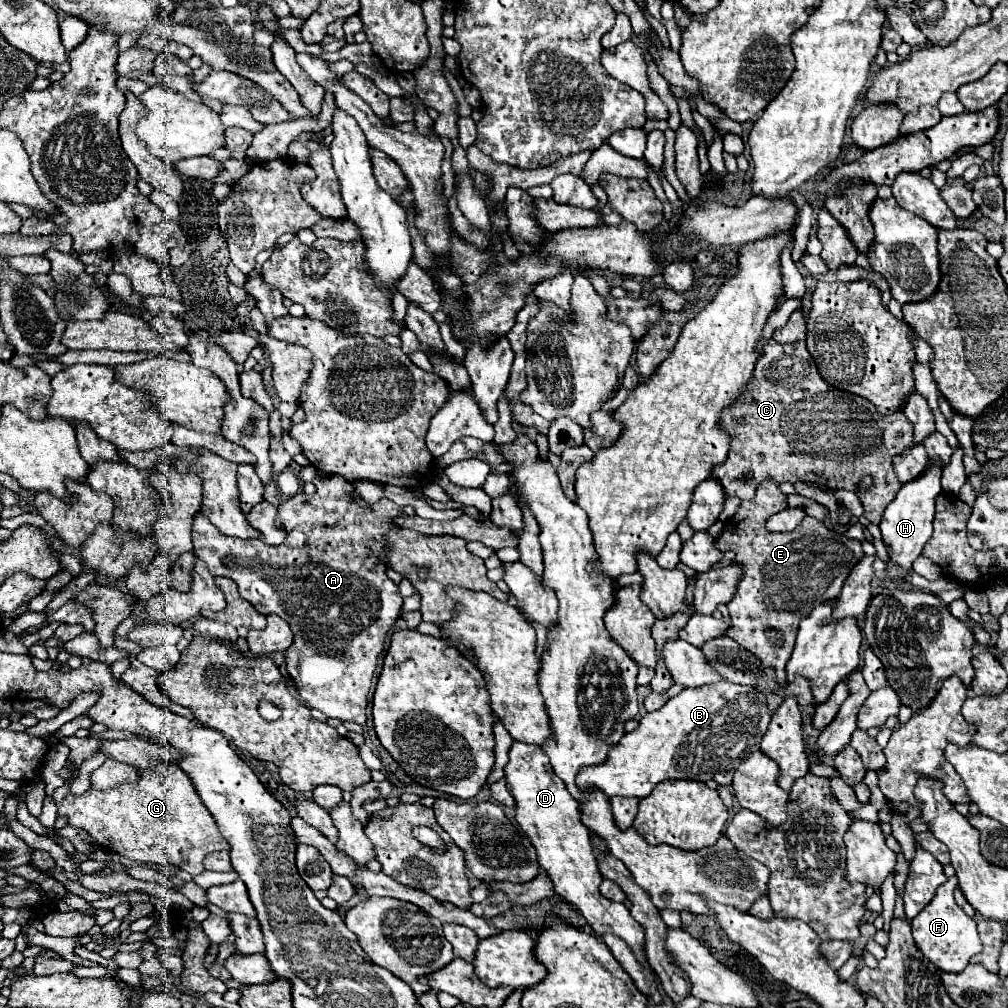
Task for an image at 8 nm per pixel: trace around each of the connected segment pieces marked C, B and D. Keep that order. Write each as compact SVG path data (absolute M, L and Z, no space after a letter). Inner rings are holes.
M770 340L764 348L764 354L756 362L750 388L736 400L734 406L724 408L720 416L722 428L730 436L730 450L726 462L714 468L712 478L720 482L726 498L736 496L740 500L752 500L756 488L764 480L774 480L778 484L812 482L828 490L856 492L862 498L866 520L870 524L880 524L886 506L902 488L902 482L896 478L892 458L914 446L910 422L906 422L904 414L880 416L872 402L826 386L818 374L818 368L814 366L814 360L810 358L810 352L806 350L804 340L792 344L778 344ZM864 476L872 476L872 486L862 492L858 486Z
M716 682L702 688L686 688L678 696L670 698L660 710L646 714L634 732L628 732L620 738L616 746L610 748L606 760L596 766L586 766L576 776L576 786L582 794L594 790L612 796L628 798L646 798L656 784L662 780L698 780L708 782L718 770L734 770L744 762L752 752L760 750L762 736L770 724L770 712L766 708L766 696L750 686L740 686L732 682Z
M514 742L510 748L510 762L506 764L506 786L516 800L516 822L530 838L538 852L540 866L550 874L556 894L566 898L574 908L582 912L588 926L598 936L614 934L628 942L636 958L648 966L644 956L644 928L630 916L624 904L610 902L598 892L602 876L598 872L598 862L592 854L590 832L580 820L580 806L576 798L566 790L564 782L554 774L546 752L534 744Z

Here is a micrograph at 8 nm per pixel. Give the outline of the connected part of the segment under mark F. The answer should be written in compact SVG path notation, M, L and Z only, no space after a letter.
M956 876L948 878L944 886L938 888L934 900L910 922L918 950L942 972L962 972L968 966L970 958L982 950L982 942L976 932L976 922L966 916L964 910L954 902L956 884Z

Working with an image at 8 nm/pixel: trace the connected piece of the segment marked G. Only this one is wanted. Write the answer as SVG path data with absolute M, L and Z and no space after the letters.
M154 760L152 768L138 770L140 776L136 782L124 782L108 790L88 788L82 796L68 794L58 802L58 814L64 816L70 826L86 830L108 852L152 866L172 864L192 876L200 874L206 854L230 848L226 838L198 798L190 778L178 766Z

